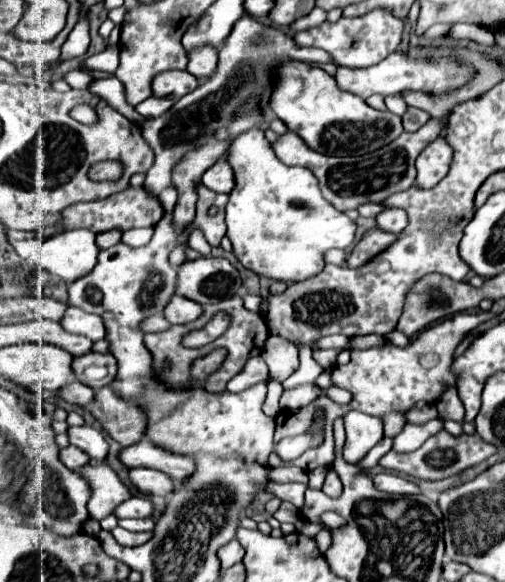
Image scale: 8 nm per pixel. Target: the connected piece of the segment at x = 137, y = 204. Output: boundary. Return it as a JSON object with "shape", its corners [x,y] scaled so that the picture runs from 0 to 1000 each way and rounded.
{"shape":[[[255,321],[232,335],[220,335],[200,345],[180,345],[180,349],[156,349],[141,352],[125,363],[125,383],[133,393],[156,393],[172,390],[184,400],[216,397],[216,393],[263,393],[263,390],[307,390],[311,380],[323,373],[323,356],[315,352],[315,342],[295,335],[283,321],[267,325]]]}

